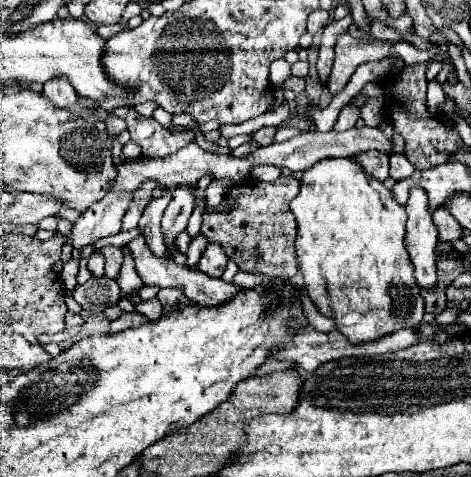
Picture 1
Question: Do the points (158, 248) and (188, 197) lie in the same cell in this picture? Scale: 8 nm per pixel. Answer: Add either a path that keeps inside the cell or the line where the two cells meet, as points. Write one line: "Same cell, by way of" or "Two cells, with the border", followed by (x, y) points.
Two cells, with the border (168, 247), (164, 243), (164, 236), (161, 232), (161, 220), (164, 211), (167, 209), (169, 202), (172, 200), (173, 189)

